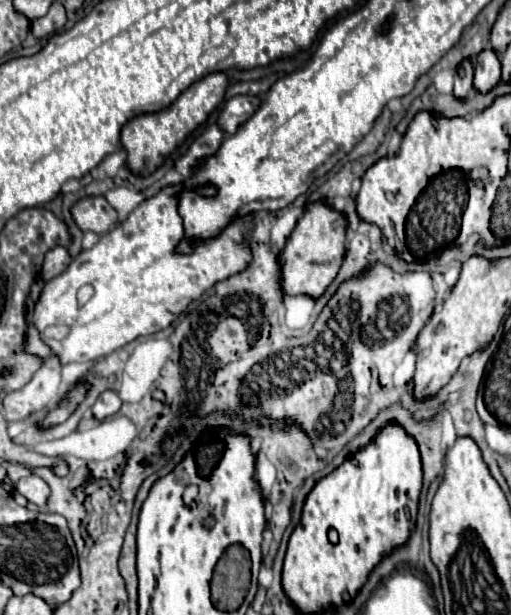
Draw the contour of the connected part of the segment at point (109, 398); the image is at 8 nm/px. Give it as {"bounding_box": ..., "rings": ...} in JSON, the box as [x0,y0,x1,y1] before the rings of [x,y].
{"bounding_box":[91,391,121,419],"rings":[[[103,391],[103,393],[97,397],[97,401],[95,401],[95,405],[91,407],[91,411],[93,411],[93,415],[95,415],[97,419],[105,419],[105,417],[115,415],[115,413],[119,411],[119,407],[121,407],[119,395],[117,395],[115,391]]]}

